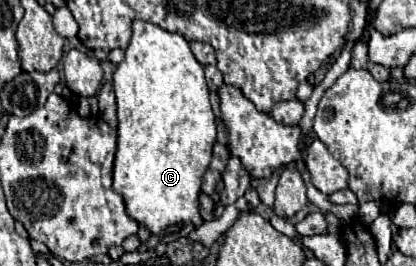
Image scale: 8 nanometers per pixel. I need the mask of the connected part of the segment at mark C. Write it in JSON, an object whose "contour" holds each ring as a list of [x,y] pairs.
{"contour":[[[134,20],[126,58],[114,72],[114,92],[118,100],[118,150],[112,188],[122,194],[128,214],[152,234],[160,234],[178,222],[200,226],[198,194],[216,142],[216,116],[208,100],[204,68],[194,58],[184,36],[170,34],[152,22]]]}

